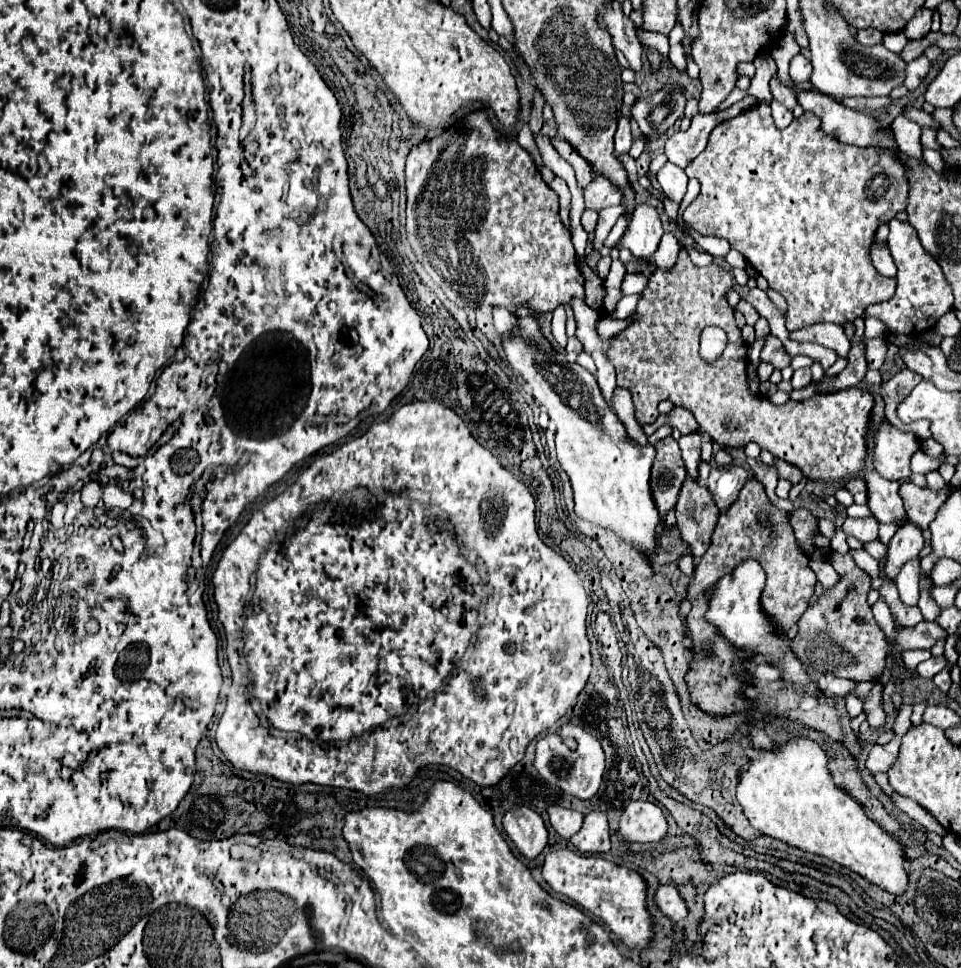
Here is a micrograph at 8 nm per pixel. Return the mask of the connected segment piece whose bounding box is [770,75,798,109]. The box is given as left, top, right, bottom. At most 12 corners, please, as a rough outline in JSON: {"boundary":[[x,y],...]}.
{"boundary":[[770,79],[770,91],[784,107],[794,109],[794,93],[778,79]]}

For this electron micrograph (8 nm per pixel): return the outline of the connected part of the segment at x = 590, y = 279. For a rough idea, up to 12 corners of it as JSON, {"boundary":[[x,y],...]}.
{"boundary":[[586,261],[582,273],[586,277],[586,305],[604,313],[604,283]]}

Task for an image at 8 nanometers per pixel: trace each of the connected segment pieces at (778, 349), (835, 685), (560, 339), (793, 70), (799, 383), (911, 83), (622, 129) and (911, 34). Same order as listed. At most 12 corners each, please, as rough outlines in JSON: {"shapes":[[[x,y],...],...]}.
{"shapes":[[[766,337],[760,361],[774,369],[790,365],[790,355],[776,337]],[[826,677],[826,691],[834,697],[848,697],[854,683]],[[562,306],[553,311],[552,334],[560,347],[567,344],[566,313]],[[802,53],[790,61],[794,83],[810,79],[810,61]],[[808,367],[794,371],[792,387],[802,389],[812,383]],[[926,57],[906,65],[904,87],[908,91],[920,85],[930,69]],[[620,117],[614,135],[616,157],[632,145],[630,119]],[[918,9],[906,23],[908,39],[922,39],[932,25],[932,9]]]}

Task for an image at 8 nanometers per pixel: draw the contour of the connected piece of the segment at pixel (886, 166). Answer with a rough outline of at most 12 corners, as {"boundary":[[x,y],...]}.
{"boundary":[[756,103],[684,169],[682,217],[788,303],[786,329],[888,301],[890,151]]}

